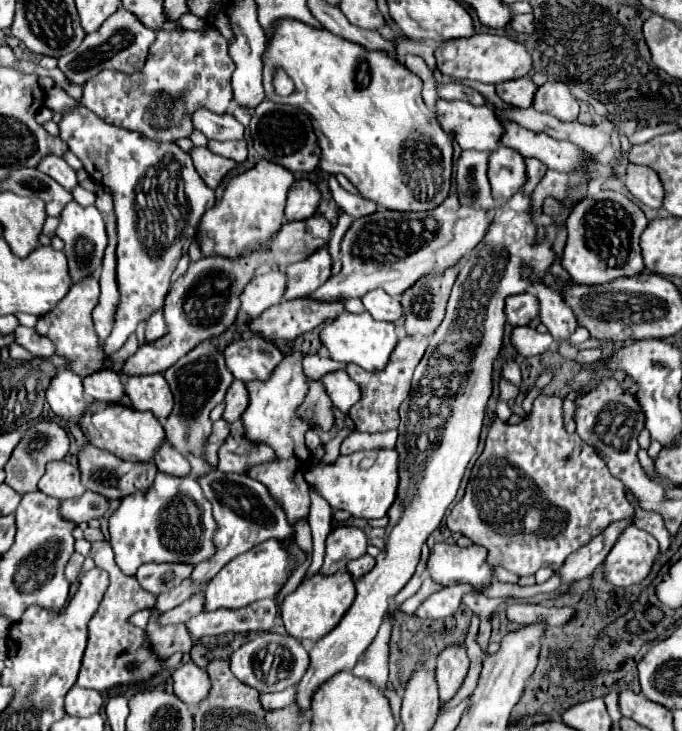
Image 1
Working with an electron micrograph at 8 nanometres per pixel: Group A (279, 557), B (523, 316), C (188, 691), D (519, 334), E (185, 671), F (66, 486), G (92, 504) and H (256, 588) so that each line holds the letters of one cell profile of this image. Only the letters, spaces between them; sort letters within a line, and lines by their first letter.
A H
B
C E
D
F
G

